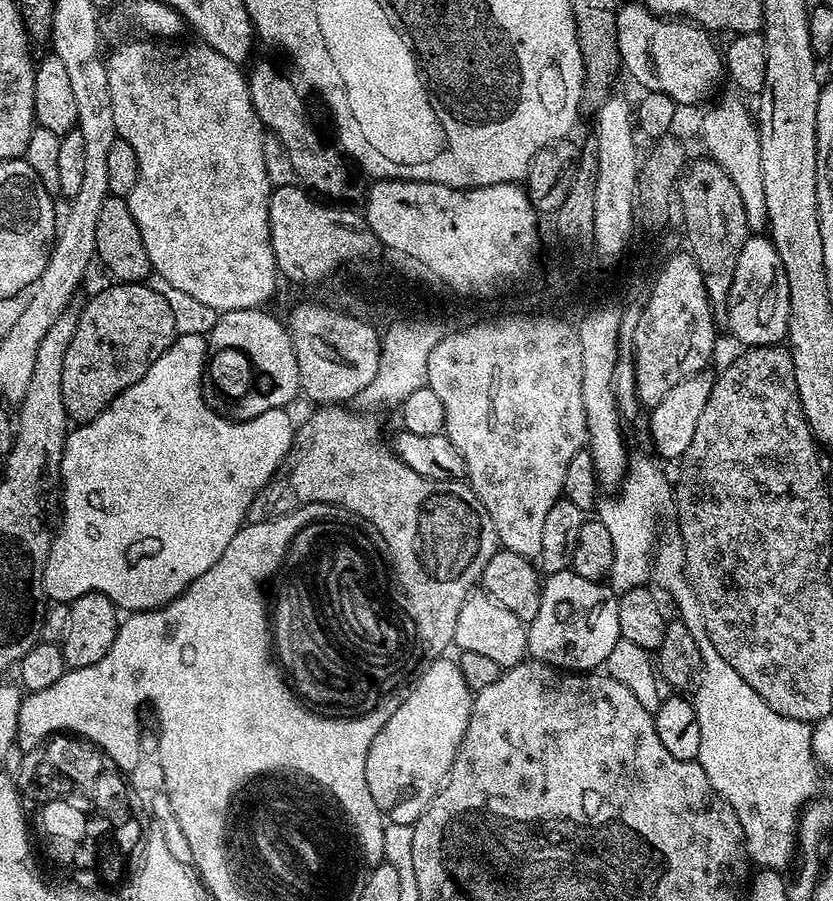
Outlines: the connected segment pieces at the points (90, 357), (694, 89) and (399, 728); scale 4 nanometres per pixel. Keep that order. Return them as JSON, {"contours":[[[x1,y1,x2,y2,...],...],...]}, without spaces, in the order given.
{"contours":[[[147,283,111,285,104,288,84,309,79,309,74,342,70,342,70,350,66,350,66,362,62,366,62,402,68,411,69,421,83,422,93,420,98,414,108,409,108,404,122,394,134,382,150,370,150,366,172,345,178,335,176,329,176,312,167,300,165,293,155,293]],[[626,2,620,7,618,14,618,50,620,51,620,63,625,73,629,72,638,83,641,89,650,92,669,93,677,105,696,106,703,96,708,96,723,81,726,76,726,69,722,59,721,49,716,49,713,33,708,29,693,24,691,20,683,18,665,18,655,16,642,2]],[[436,658,432,661,432,665,421,674,416,680,416,685,408,692,408,697,400,700,398,710,394,710,390,714,390,718,386,722,386,726,382,726,382,730,378,730,378,738,374,738,374,742,370,742,370,754,366,758,366,786,370,786,370,795,374,797,374,802,378,802,378,810,382,810,385,817,394,824,415,824,423,812,428,809,428,803,433,800,437,792,440,791,445,783,450,766,454,762,454,758,460,749,462,738,466,734,466,726,470,722,470,714,472,713,472,697,474,695,471,688,466,686,466,678,462,678,462,670,459,663,455,659,444,660,448,658]]]}

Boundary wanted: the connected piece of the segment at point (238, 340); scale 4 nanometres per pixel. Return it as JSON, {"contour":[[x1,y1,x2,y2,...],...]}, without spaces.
{"contour":[[258,307,219,313,217,320,220,321,213,326,206,340,206,344,216,344,225,352,234,348,239,361,249,364,254,379,242,400,245,417,257,416,271,408,284,408,295,396,301,395,298,358,294,354,292,338,281,321,279,324,270,313,264,311,268,310]]}

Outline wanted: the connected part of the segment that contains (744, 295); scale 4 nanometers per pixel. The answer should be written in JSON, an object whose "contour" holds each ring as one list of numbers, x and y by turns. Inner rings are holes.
{"contour":[[749,235,736,256,732,285,728,291,727,312,728,328,733,338,741,340,744,346,761,348,767,344,780,346,785,343,790,318,790,286,786,282,782,258,778,258,778,250,767,235]]}

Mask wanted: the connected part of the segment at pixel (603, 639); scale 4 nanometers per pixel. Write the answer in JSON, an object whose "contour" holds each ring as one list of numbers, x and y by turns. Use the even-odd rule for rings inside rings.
{"contour":[[569,570,551,573,543,581,540,597,542,606,538,606,538,615,534,617,531,624,527,625,528,656,565,672,591,672,599,669,602,662,607,661,609,647,615,640,621,639,618,622,620,602,617,593,613,592,607,583,587,580]]}

